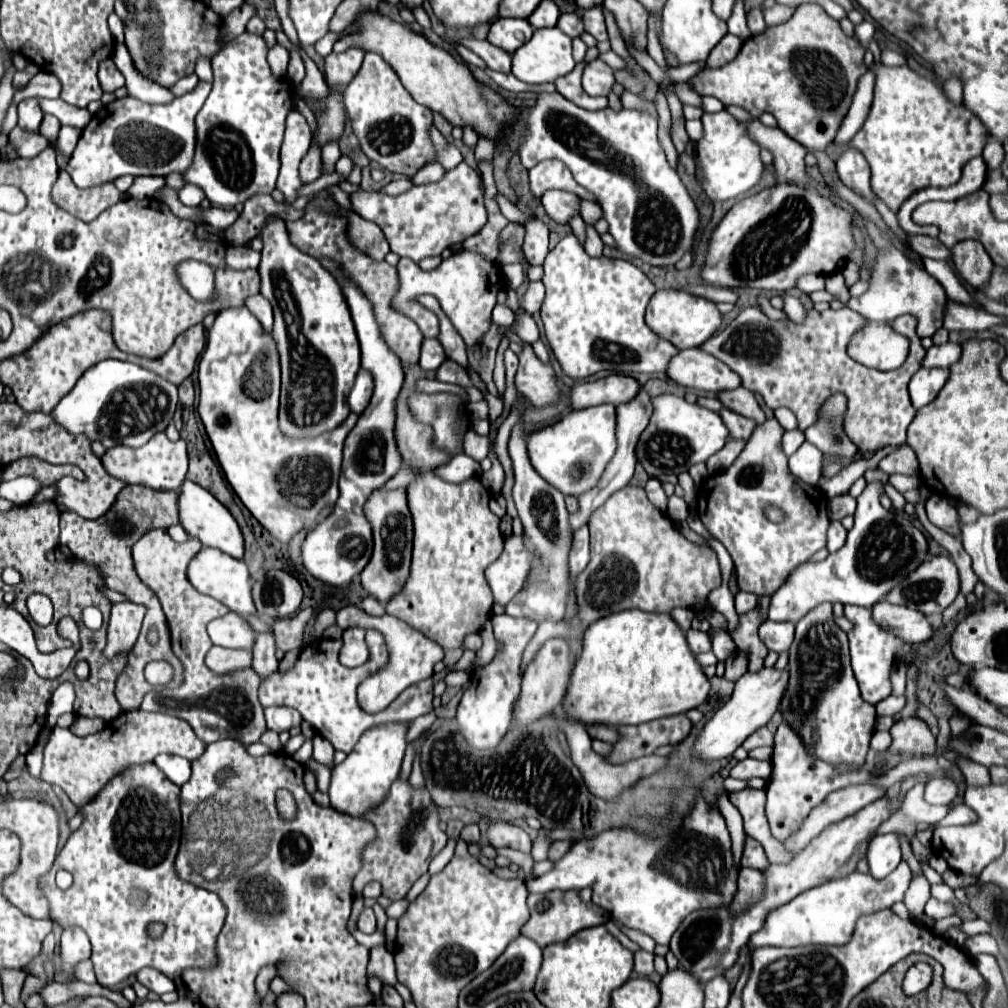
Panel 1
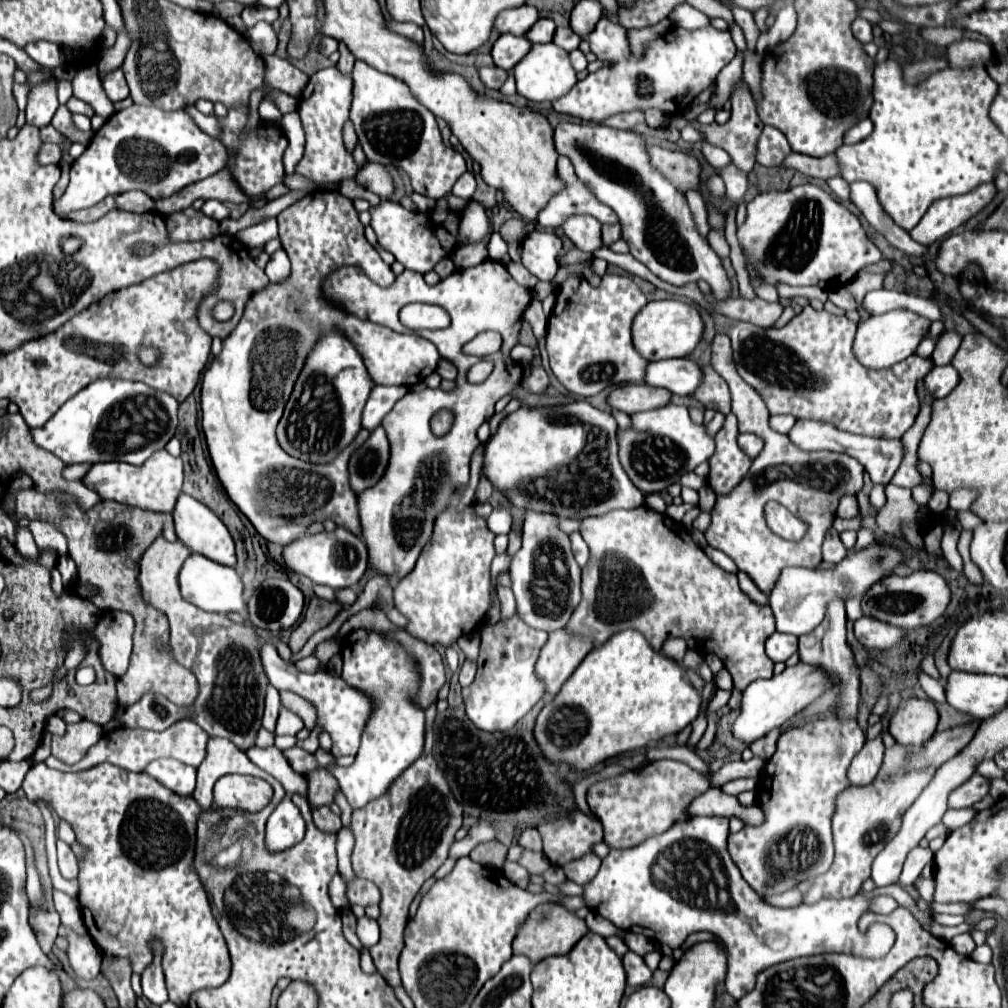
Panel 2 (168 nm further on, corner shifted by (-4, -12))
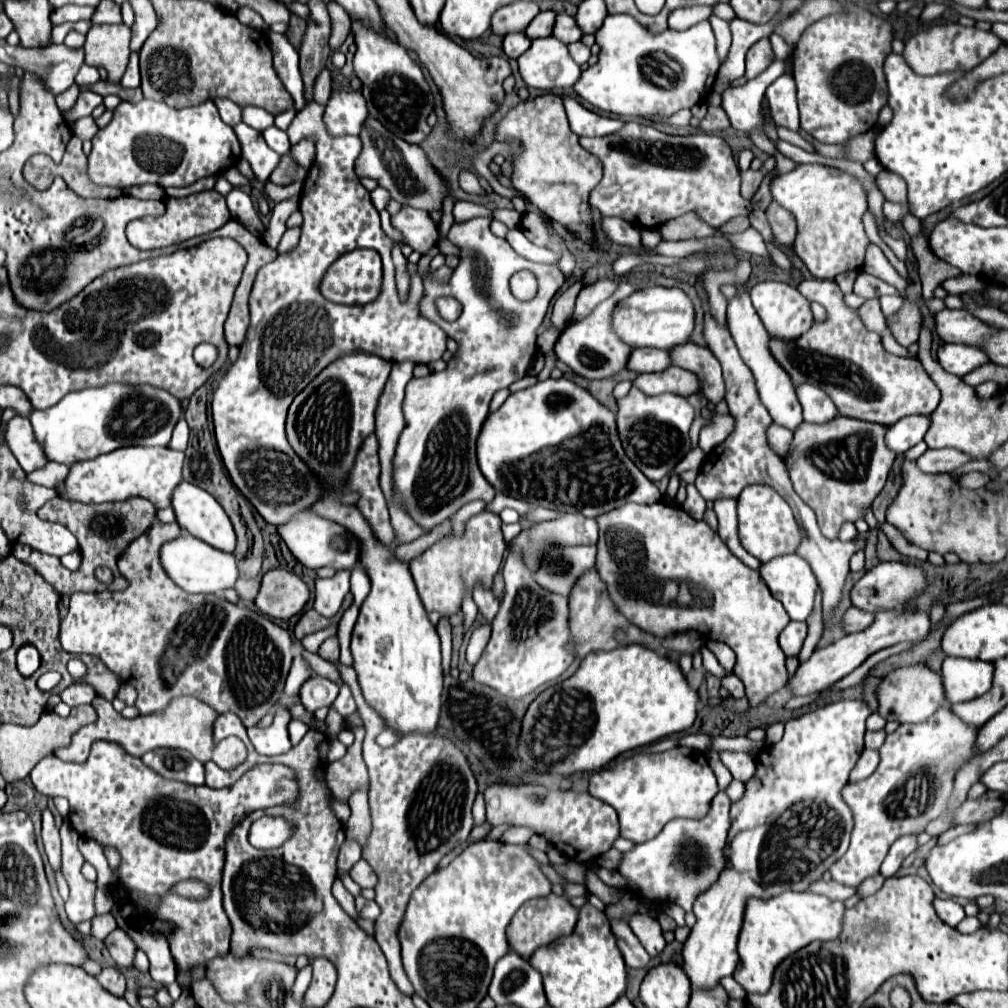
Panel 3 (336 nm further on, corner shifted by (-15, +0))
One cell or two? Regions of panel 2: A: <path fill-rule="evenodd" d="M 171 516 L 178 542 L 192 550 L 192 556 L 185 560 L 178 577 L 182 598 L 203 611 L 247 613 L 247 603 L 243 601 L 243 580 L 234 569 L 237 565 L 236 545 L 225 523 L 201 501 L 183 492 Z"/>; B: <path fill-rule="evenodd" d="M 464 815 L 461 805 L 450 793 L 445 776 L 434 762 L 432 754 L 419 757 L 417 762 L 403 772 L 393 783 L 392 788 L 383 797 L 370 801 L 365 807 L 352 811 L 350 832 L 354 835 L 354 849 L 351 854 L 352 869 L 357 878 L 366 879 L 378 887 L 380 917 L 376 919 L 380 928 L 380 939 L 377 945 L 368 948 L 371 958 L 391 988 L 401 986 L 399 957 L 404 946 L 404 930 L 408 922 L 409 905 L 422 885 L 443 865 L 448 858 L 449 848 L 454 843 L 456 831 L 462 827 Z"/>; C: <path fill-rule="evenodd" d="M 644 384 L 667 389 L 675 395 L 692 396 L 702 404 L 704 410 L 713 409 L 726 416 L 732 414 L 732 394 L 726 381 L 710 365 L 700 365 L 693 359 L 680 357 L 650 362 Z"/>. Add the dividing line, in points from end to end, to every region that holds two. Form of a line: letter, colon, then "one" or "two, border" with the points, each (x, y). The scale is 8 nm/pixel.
A: two, border (192, 553), (197, 552), (212, 560), (233, 567)
B: one
C: two, border (704, 366), (703, 382), (692, 396)

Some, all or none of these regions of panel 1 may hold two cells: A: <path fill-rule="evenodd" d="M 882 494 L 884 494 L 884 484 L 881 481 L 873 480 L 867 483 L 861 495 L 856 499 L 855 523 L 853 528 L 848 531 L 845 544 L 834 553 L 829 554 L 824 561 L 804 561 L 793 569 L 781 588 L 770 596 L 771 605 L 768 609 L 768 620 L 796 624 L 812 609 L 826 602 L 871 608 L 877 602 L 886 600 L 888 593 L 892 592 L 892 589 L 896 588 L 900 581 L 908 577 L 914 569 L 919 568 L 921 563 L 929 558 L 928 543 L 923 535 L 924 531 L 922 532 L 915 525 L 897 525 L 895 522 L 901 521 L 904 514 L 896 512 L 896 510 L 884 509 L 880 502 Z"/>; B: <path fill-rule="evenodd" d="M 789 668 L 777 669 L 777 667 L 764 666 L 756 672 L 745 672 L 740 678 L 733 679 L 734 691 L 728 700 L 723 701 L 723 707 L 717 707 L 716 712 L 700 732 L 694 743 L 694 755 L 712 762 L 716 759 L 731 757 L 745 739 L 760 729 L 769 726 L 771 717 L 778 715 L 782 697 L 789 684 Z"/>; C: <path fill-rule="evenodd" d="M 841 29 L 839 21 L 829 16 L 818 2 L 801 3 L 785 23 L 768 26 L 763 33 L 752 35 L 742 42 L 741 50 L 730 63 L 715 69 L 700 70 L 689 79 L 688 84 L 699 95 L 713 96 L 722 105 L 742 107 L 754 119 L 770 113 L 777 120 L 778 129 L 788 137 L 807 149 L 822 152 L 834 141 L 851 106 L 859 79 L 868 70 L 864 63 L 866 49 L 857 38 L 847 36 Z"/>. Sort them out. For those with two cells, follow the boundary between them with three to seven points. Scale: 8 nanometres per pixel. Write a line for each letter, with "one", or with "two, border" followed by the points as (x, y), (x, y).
A: one
B: one
C: one

